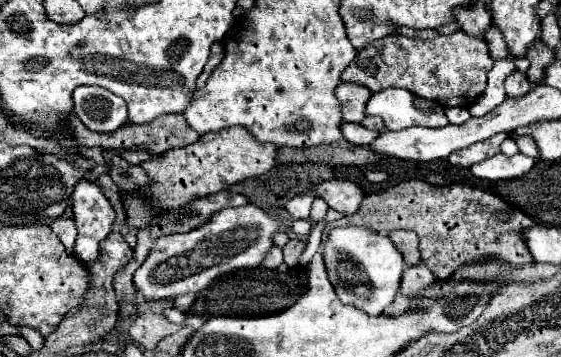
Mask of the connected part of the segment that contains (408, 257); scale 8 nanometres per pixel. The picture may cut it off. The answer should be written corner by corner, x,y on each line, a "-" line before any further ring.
396,230
390,234
390,240
394,242
394,246
400,250
400,254
404,256
406,264
416,266
420,264
422,256
420,256
420,248
418,248
418,236
414,232
406,232
406,230

